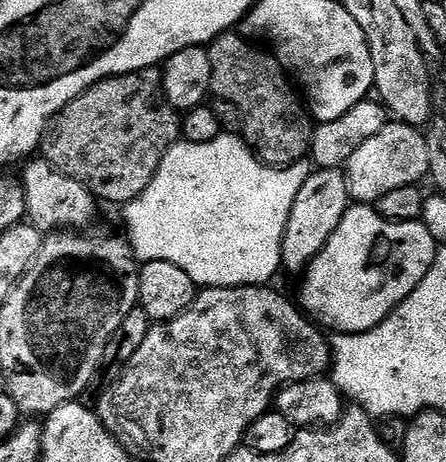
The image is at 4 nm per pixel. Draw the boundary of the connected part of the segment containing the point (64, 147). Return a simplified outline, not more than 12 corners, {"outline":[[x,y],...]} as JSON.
{"outline":[[158,70],[102,79],[41,151],[96,200],[143,195],[181,139]]}

